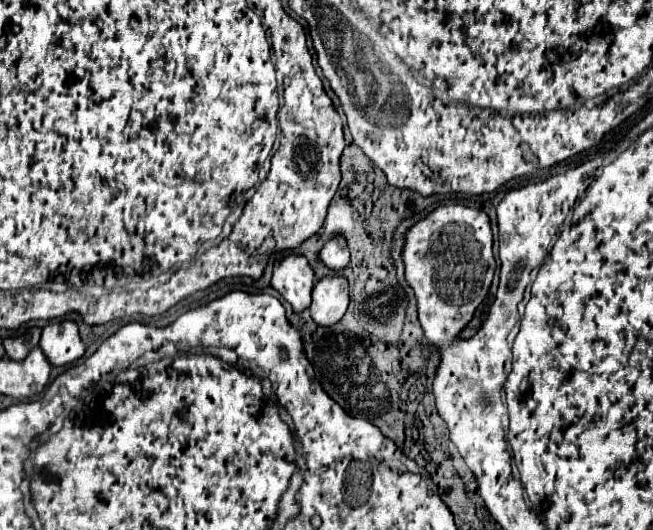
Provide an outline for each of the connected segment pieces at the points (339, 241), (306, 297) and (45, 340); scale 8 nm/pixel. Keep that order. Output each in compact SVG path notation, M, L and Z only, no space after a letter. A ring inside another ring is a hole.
M340 234L332 236L332 238L324 244L324 248L322 248L322 252L320 252L320 258L322 258L322 262L324 262L328 268L332 268L332 270L344 270L344 268L348 266L348 262L350 262L350 252L348 252L346 238L340 236Z
M288 254L274 262L270 284L284 296L294 312L310 306L310 292L314 286L314 272L308 260L300 254Z
M62 320L44 326L40 348L54 366L72 364L84 354L84 344L74 320Z

